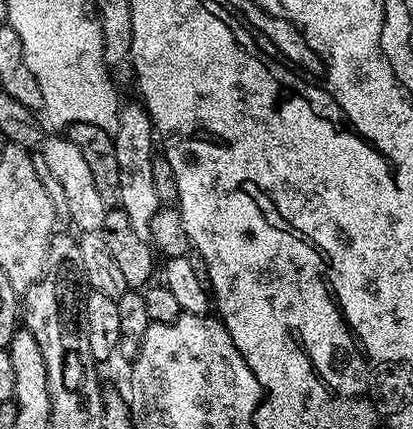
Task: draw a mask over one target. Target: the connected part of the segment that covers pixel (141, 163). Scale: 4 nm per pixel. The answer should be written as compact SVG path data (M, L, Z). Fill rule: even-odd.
M125 101L120 107L118 128L112 143L118 156L118 196L119 209L130 216L130 224L138 236L148 238L151 232L151 221L162 207L158 200L158 192L154 188L154 164L152 159L152 138L154 142L154 127L152 117L139 101Z

